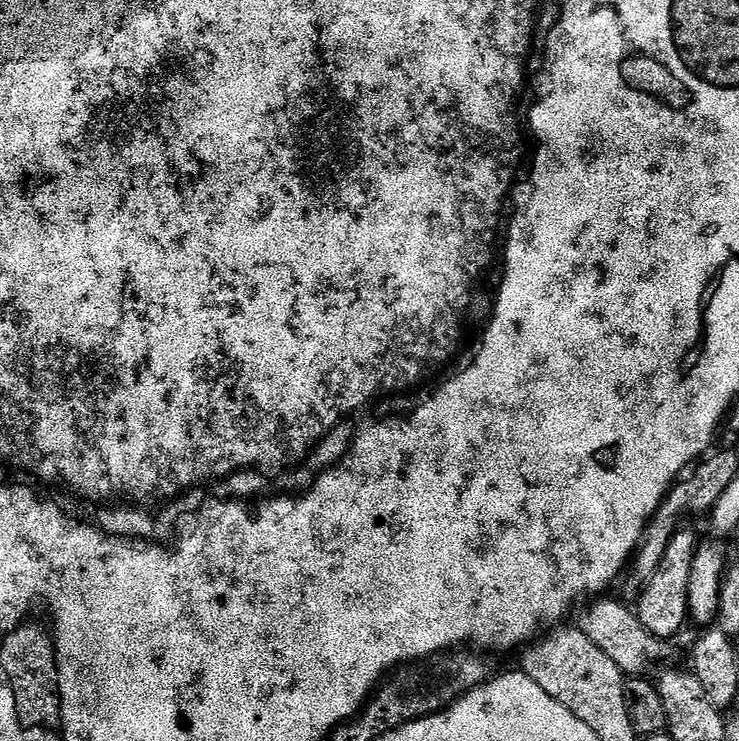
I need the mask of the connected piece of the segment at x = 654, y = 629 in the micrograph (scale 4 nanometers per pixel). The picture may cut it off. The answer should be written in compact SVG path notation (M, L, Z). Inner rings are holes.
M685 526L670 538L670 546L666 546L666 554L662 554L662 562L658 562L658 570L654 570L654 578L642 590L639 600L634 605L636 617L660 640L671 641L686 628L690 615L688 612L688 591L690 590L690 570L694 566L698 539L691 526Z

